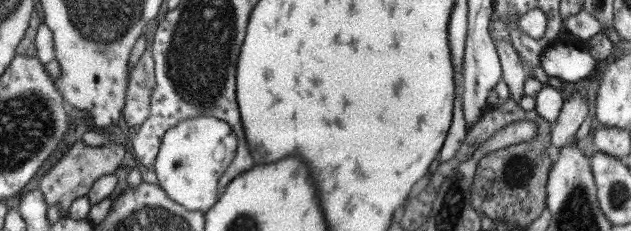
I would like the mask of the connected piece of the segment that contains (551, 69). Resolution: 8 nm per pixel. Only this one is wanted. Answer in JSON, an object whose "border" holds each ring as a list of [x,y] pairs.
{"border":[[[559,42],[549,46],[540,57],[540,66],[545,73],[567,84],[592,78],[598,63],[582,46],[565,45]]]}

